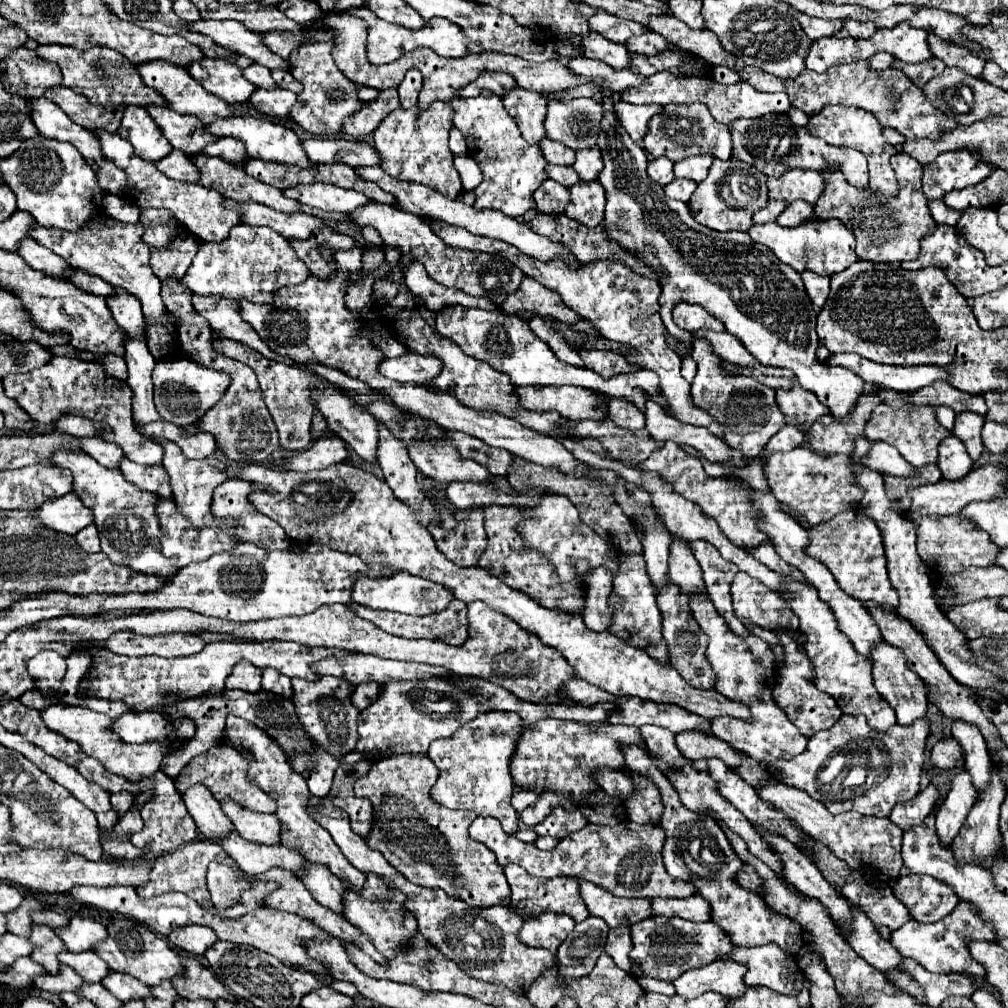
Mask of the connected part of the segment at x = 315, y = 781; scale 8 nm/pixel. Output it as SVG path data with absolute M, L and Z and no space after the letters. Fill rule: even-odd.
M226 689L226 693L214 693L210 697L194 697L190 701L178 701L178 705L170 705L170 709L154 709L158 713L162 713L168 719L176 719L176 717L190 717L196 723L196 735L192 741L186 743L186 749L182 749L182 753L174 753L174 757L166 757L166 761L162 761L162 771L170 777L176 779L182 771L182 767L196 757L198 753L204 753L206 749L220 745L220 737L222 737L222 719L226 719L228 715L236 715L242 717L246 721L250 721L256 727L262 727L282 749L286 749L290 767L300 773L302 777L306 777L310 793L314 797L326 797L332 785L332 777L334 771L340 763L358 763L360 759L364 759L362 753L350 753L348 757L344 757L342 761L334 759L330 753L322 751L322 749L314 749L312 741L306 737L304 729L298 723L298 715L294 711L294 703L282 697L276 697L274 693L268 691L260 691L260 693L244 693L238 689ZM206 737L218 737L218 739L206 739Z

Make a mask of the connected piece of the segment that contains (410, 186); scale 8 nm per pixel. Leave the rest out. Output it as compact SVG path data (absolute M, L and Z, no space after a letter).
M374 165L374 167L360 167L356 169L360 177L368 179L368 181L374 181L378 183L380 189L384 189L386 193L394 195L396 197L396 203L402 211L410 211L414 215L420 215L420 217L428 217L428 219L438 219L438 221L446 221L448 225L456 225L456 227L462 227L474 235L482 235L482 237L492 237L492 239L500 239L504 243L510 243L514 245L516 249L520 249L524 255L528 257L534 257L538 261L550 261L550 259L562 259L566 261L568 265L574 265L578 267L580 263L570 255L570 251L560 245L560 243L552 243L550 239L546 237L538 237L538 233L534 233L524 221L520 219L512 219L512 217L506 217L504 213L498 213L494 209L482 209L482 211L476 211L474 207L468 207L460 201L454 201L430 187L424 187L424 185L418 185L418 183L410 183L410 181L402 181L402 179L394 179L390 177L388 173L382 171L380 165Z

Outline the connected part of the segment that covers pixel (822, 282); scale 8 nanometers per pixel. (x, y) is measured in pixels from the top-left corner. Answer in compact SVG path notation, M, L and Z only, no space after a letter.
M804 271L804 273L802 273L802 279L804 279L806 291L808 291L812 303L820 309L820 307L826 303L826 297L828 297L828 291L830 291L828 277L816 275L816 273L812 273L812 271Z

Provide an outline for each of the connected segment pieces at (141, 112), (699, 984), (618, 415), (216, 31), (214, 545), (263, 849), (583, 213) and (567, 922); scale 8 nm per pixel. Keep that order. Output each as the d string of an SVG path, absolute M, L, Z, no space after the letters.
M138 105L126 107L118 135L128 139L136 149L136 155L146 161L160 161L172 151L170 141L162 137L162 131L158 129L158 125L154 125L150 113L146 113L146 109Z
M714 961L700 969L690 969L682 973L676 981L676 993L684 999L694 999L706 991L716 991L726 997L740 997L746 991L746 983L742 983L742 975L746 973L746 965L736 961Z
M610 399L608 401L610 407L610 419L624 429L644 429L646 419L642 417L642 411L638 411L630 401L620 401L620 399Z
M196 21L196 23L186 23L186 29L208 35L214 43L250 57L254 63L260 63L268 69L288 69L288 61L280 59L274 55L268 47L262 45L258 35L248 31L242 23L238 21Z
M158 497L158 503L156 503L156 513L158 513L158 521L160 521L160 551L164 557L176 557L176 565L178 569L186 567L188 563L198 563L198 561L204 561L206 557L212 557L214 553L222 553L222 551L230 551L234 549L234 545L240 543L242 539L242 531L240 527L246 527L246 525L238 525L236 527L236 535L232 531L224 533L224 531L214 531L210 527L194 527L190 525L190 521L186 521L186 517L182 517L182 513L178 513L178 507L174 505L174 499L164 499L164 497Z
M236 831L230 833L226 839L216 841L218 845L224 847L224 851L240 865L242 871L248 875L260 875L270 871L272 867L286 869L294 875L302 873L304 861L296 851L286 849L284 845L258 845L242 839Z
M590 181L584 185L574 185L570 187L572 201L566 207L566 213L570 219L586 225L586 227L596 227L604 219L604 189L598 181Z
M542 913L542 917L530 917L530 921L524 921L518 937L530 947L544 947L556 955L558 945L568 937L574 925L576 923L564 913Z

